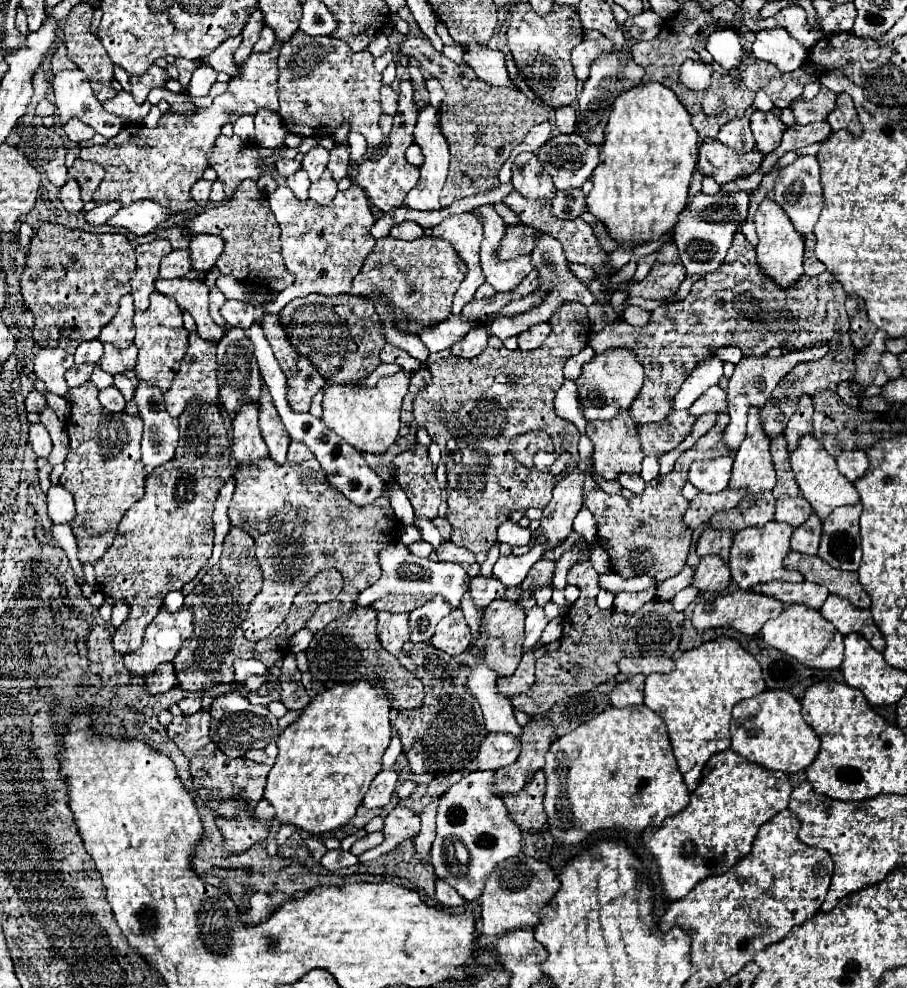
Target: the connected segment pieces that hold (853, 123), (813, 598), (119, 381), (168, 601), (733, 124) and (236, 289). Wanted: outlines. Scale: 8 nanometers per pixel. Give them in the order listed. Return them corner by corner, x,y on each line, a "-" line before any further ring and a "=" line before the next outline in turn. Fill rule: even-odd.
841,92
841,94
837,96
835,110
829,114
827,122
831,124
833,132
835,132
835,130
841,130
841,128
851,130
853,136
859,136
859,134
863,132
861,122
859,122
859,116
857,116
855,106
853,106
853,100
851,100
851,96
849,96
847,92
=
773,580
773,582
761,584
761,592
767,596
773,596
785,604
805,604
815,610
819,610
829,596
827,588
823,588
819,584
813,584
813,582
791,584
791,582
783,582
783,580
=
119,374
119,376
115,376
115,388
127,398
127,400
131,400
133,398
133,392
135,392
135,386
131,384
131,380
127,378
127,376
123,376
123,374
=
177,590
177,592
169,592
167,596
165,596
165,606
167,606
167,610
169,612
175,612
175,610
179,610
179,606
183,606
183,592
181,590
=
751,108
747,109
747,112
737,118
737,120
731,120
727,122
717,135
717,140
721,144
733,148
735,152
749,152
755,148
755,140
751,138
751,128
749,128
749,118
751,118
=
220,275
216,280
216,285
225,294
225,298
237,298
237,300
249,298
247,288
241,286
231,275

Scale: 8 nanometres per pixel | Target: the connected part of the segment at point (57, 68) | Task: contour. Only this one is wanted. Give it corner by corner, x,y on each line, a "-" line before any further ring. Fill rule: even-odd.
59,44
59,48
55,50
55,54
51,58
51,70
53,72
61,72
61,70
71,70
71,68
75,68
75,64
67,58
65,44

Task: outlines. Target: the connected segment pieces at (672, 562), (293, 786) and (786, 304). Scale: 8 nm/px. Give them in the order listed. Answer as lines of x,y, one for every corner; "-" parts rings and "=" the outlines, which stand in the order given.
711,430
697,440
699,444
679,456
671,474
659,476
647,482
643,494
625,500
621,494
605,494
603,490
591,490
585,496
585,508
597,522
597,542
609,554
613,570
623,578
651,576
663,582
685,568
685,560
691,548
691,530
683,524
683,514
689,506
681,494
687,482
691,462
699,452
729,452
721,442
721,436
713,436
=
367,680
355,684
335,684
311,698
307,708
301,710
299,718
277,738
277,762
267,776
265,798
275,808
281,824
293,824
311,834
325,834
341,828
355,816
371,780
381,770
381,756
391,740
389,708
391,702
383,684
=
735,234
735,238
733,238
733,244
731,244
731,248
729,248
729,252
727,252
727,258
725,258
725,262
715,270
715,272
711,272
711,274
705,274
705,278
703,280
699,280
699,282
695,282
693,284
693,288
691,288
691,292
689,292
689,296
685,298
685,300
681,300
681,302
673,302
673,304
669,304
669,306
661,306
661,308
657,308
655,312
653,312
653,316
651,316
651,320
649,320
649,324
645,326
645,328
635,328
635,326
631,326
631,324
627,324
625,320
615,320
615,322
611,322
611,324
607,324
603,330
599,330
599,332
593,332
591,334
591,348
595,350
595,352
605,352
607,348
621,348
621,346
631,346
635,352
637,352
637,356
639,356
639,362
643,364
643,368
645,368
645,384
643,384
643,388
641,388
641,394
635,398
635,402
631,404
631,408
629,408
629,412
631,412
631,416
633,416
633,420
637,422
637,424
651,424
651,422
661,422
665,416
669,416
671,414
671,404
667,404
669,400
673,400
673,396
679,392
679,388
681,388
681,384
685,382
685,378
693,372
693,368
699,364
699,362
703,362
707,356
711,356
717,348
721,348
721,346
737,346
737,348
741,348
743,350
743,354
745,356
765,356
765,352
771,348
771,344
769,344
769,340
767,340
767,336
765,336
765,332
761,332
761,330
757,330
757,326
751,326
751,324
785,324
785,348
789,348
789,350
803,350
803,348
815,348
815,346
821,346
821,344
825,344
825,342
829,342
829,340
833,340
833,338
839,338
839,336
843,336
843,334
847,334
849,332
849,318
847,318
847,312
845,312
845,290
843,290
843,286
831,276
831,272
823,272
823,274
819,274
819,276
803,276
803,278
799,278
791,288
781,288
781,286
777,286
769,276
765,276
763,274
763,270
759,268
759,264
757,264
757,258
755,258
755,248
747,242
747,238
743,236
743,234

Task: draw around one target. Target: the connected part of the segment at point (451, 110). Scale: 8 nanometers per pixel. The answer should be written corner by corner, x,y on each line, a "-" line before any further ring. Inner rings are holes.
405,38
401,52
405,56
415,56
445,90
445,98
439,108
439,120
451,150
453,180
463,184
463,198
497,188
503,162
533,126
549,120
549,110
529,100
517,88
485,84
467,64
455,64
447,56
439,54
427,38
-
479,130
481,136
475,136

